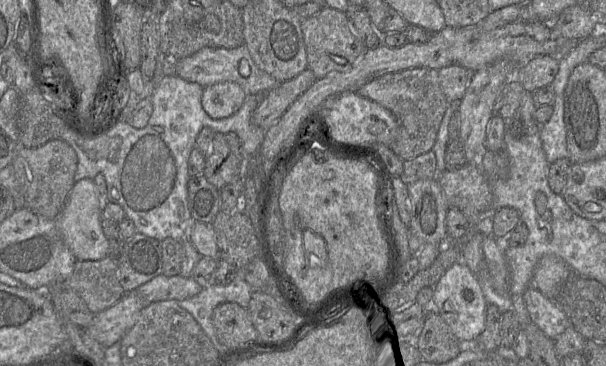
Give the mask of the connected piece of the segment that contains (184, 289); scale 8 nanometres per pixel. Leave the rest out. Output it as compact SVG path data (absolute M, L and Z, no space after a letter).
M160 274L132 291L145 302L152 303L164 300L181 301L197 295L202 288L192 277Z

